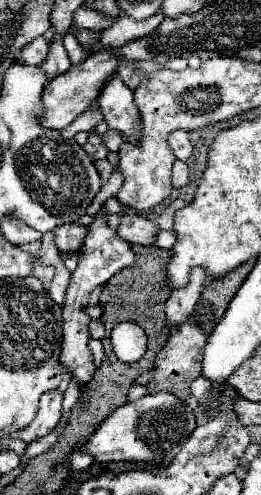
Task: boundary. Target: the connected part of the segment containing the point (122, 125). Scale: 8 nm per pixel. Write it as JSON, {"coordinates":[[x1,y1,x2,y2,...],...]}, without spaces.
{"coordinates":[[113,73,105,81,99,93,99,105,111,129,117,129,131,143,139,139,141,121,139,121,139,111,133,103,133,91,121,81,117,73]]}

